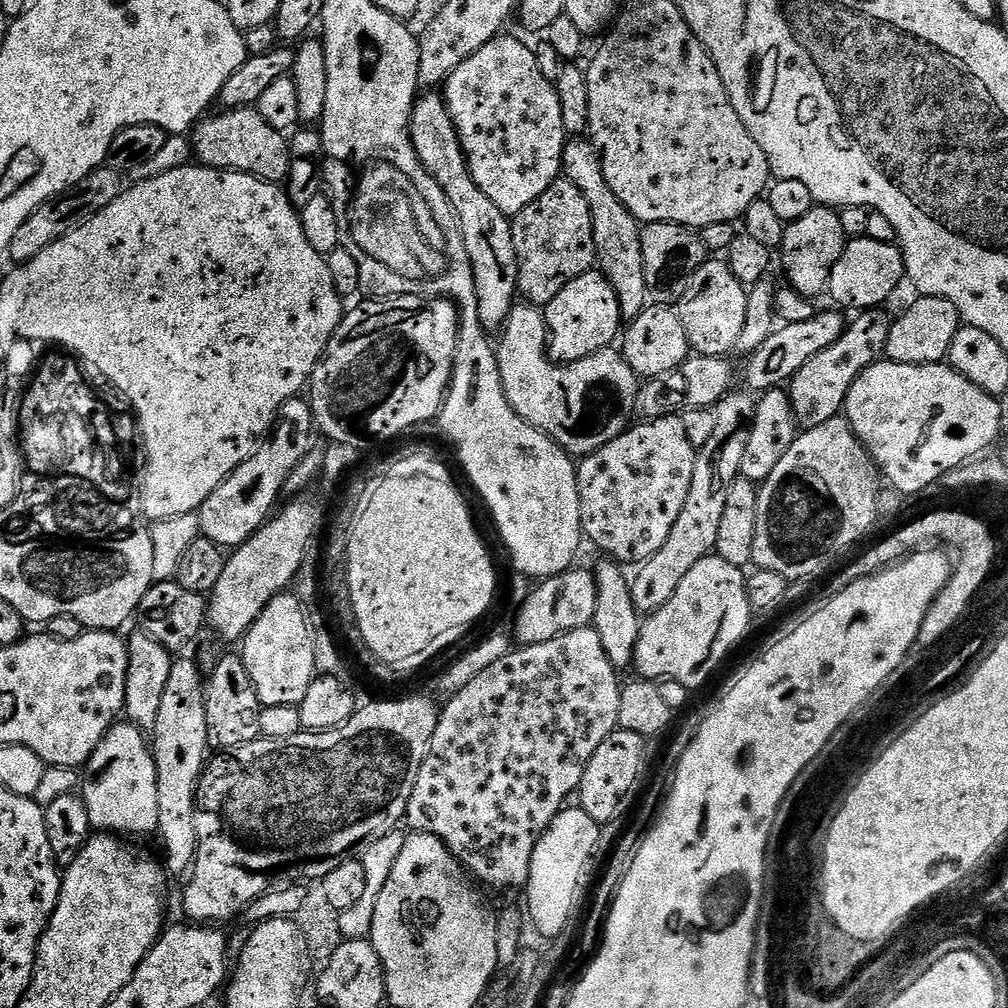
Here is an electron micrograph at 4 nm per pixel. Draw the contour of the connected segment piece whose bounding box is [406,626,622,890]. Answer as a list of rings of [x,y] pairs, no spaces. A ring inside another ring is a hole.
[[[591,626],[567,632],[550,642],[517,647],[502,658],[498,658],[498,662],[494,662],[494,666],[482,670],[482,674],[478,674],[478,678],[474,678],[474,682],[470,682],[470,686],[462,686],[462,690],[451,693],[449,700],[452,701],[440,708],[438,726],[434,730],[434,738],[430,742],[428,757],[418,774],[418,782],[414,786],[414,794],[410,798],[406,817],[409,829],[412,832],[428,832],[432,836],[437,836],[447,848],[455,853],[460,862],[481,885],[489,884],[492,888],[527,889],[528,880],[531,878],[532,859],[544,831],[550,826],[550,822],[554,822],[557,814],[564,811],[566,805],[571,801],[568,799],[571,796],[573,799],[577,795],[582,778],[586,774],[586,766],[590,762],[590,758],[594,758],[594,750],[598,750],[598,746],[602,746],[602,742],[611,732],[617,731],[620,722],[618,706],[620,705],[622,680],[616,676],[619,676],[618,670],[613,666],[610,658],[606,656],[606,650],[602,646],[602,638]]]

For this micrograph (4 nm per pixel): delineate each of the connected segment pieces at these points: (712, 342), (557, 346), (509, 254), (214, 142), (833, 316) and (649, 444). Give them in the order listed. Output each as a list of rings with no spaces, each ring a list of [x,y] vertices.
[[[709,258],[688,281],[678,303],[676,313],[680,316],[682,330],[686,330],[688,347],[702,356],[727,357],[728,352],[737,351],[736,343],[742,335],[742,325],[746,323],[748,288],[730,270],[730,266],[720,258]]]
[[[599,270],[574,278],[561,290],[558,298],[546,305],[543,313],[544,319],[548,321],[548,355],[561,366],[585,360],[587,356],[592,356],[603,348],[613,347],[622,332],[618,294]]]
[[[424,94],[417,99],[416,105],[412,107],[412,145],[424,169],[438,182],[438,186],[446,194],[450,206],[456,211],[456,217],[460,219],[462,238],[466,246],[466,254],[470,258],[470,266],[474,270],[474,282],[476,283],[476,297],[478,298],[478,314],[484,327],[485,333],[499,333],[504,325],[508,323],[508,316],[511,314],[514,305],[518,300],[520,292],[520,267],[514,250],[514,234],[512,233],[512,220],[478,190],[478,182],[468,169],[468,160],[464,157],[464,151],[458,138],[458,130],[448,113],[448,105],[436,94]]]
[[[259,107],[229,108],[217,113],[217,116],[209,115],[194,132],[194,156],[203,167],[220,168],[224,172],[245,172],[260,180],[287,181],[289,141],[285,133],[274,130],[274,126],[262,118]]]
[[[820,310],[806,322],[794,322],[777,327],[772,336],[766,338],[766,342],[762,342],[762,346],[747,357],[749,384],[747,387],[756,394],[779,389],[781,386],[787,385],[792,377],[798,374],[798,370],[802,370],[802,366],[806,366],[806,362],[810,362],[810,358],[814,358],[816,354],[822,354],[824,350],[834,346],[842,338],[846,327],[845,313],[840,310],[835,311]]]
[[[679,415],[663,416],[661,420],[651,422],[633,423],[627,432],[614,438],[614,442],[583,457],[576,470],[580,491],[580,527],[583,535],[587,539],[589,536],[608,558],[621,565],[639,566],[654,554],[658,554],[658,550],[662,550],[663,544],[666,543],[666,538],[670,538],[670,530],[674,530],[674,522],[678,522],[682,506],[686,506],[686,494],[690,494],[696,457],[697,453],[690,438],[686,438],[686,426],[682,426]]]

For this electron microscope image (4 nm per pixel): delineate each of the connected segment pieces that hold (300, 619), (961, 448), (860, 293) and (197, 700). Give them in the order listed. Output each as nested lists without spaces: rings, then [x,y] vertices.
[[[285,590],[274,597],[258,614],[242,641],[244,665],[258,690],[264,707],[299,706],[306,698],[312,681],[317,679],[315,668],[315,630],[309,609],[296,594]]]
[[[877,362],[867,368],[854,382],[854,386],[850,386],[850,394],[844,403],[844,412],[846,419],[851,424],[852,429],[856,432],[856,437],[864,443],[868,453],[876,462],[880,475],[891,487],[903,494],[910,492],[924,492],[931,484],[935,485],[939,481],[940,476],[944,472],[954,470],[956,467],[962,467],[963,464],[977,459],[981,454],[987,453],[1000,436],[1000,423],[1003,422],[1004,416],[1000,413],[1001,401],[989,394],[983,392],[978,386],[974,386],[974,382],[967,380],[962,374],[958,374],[947,363],[938,364],[894,364],[891,362]]]
[[[871,235],[852,238],[845,243],[844,252],[832,271],[828,283],[828,292],[844,310],[876,310],[891,298],[896,287],[906,280],[904,254],[895,243],[887,244],[884,240],[872,240]]]
[[[180,659],[173,663],[170,682],[166,682],[166,694],[162,694],[158,722],[150,736],[152,757],[156,760],[158,770],[158,836],[164,839],[164,848],[170,859],[187,862],[196,858],[198,789],[210,752],[206,722],[206,676],[200,673],[201,665],[197,664],[192,660]]]

